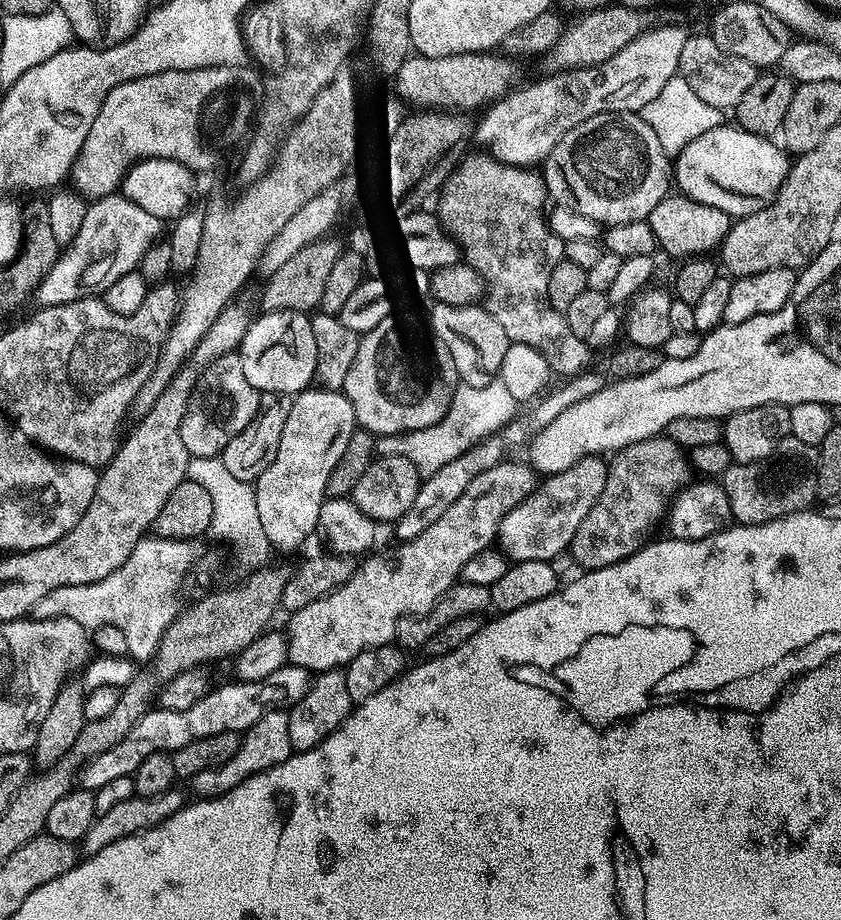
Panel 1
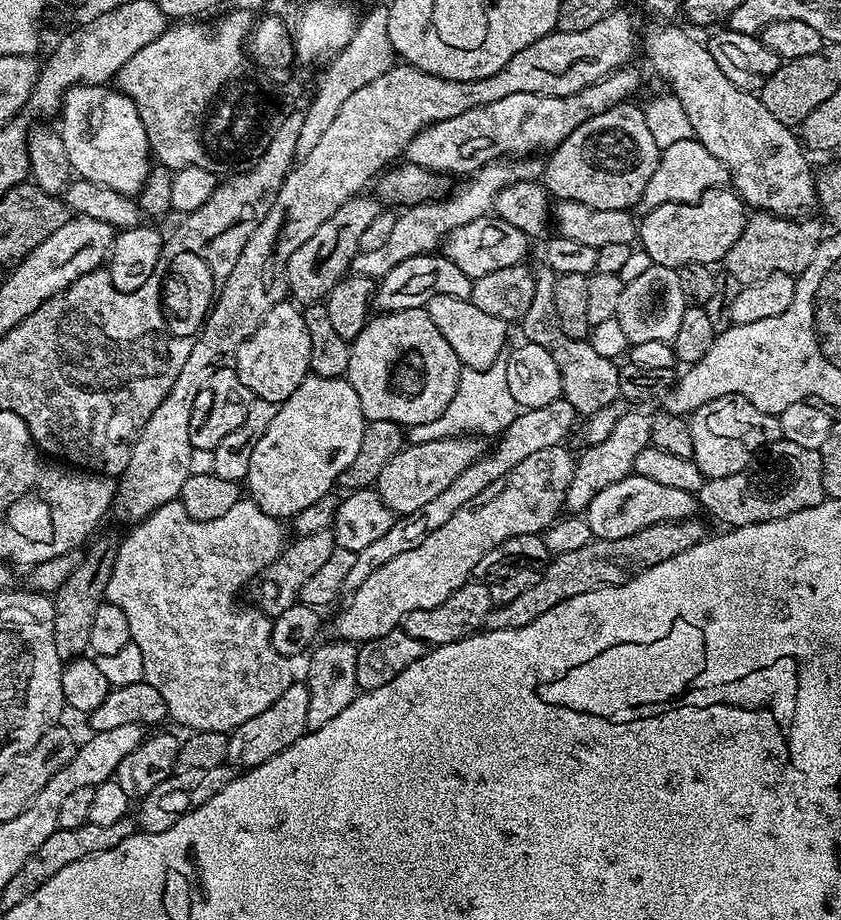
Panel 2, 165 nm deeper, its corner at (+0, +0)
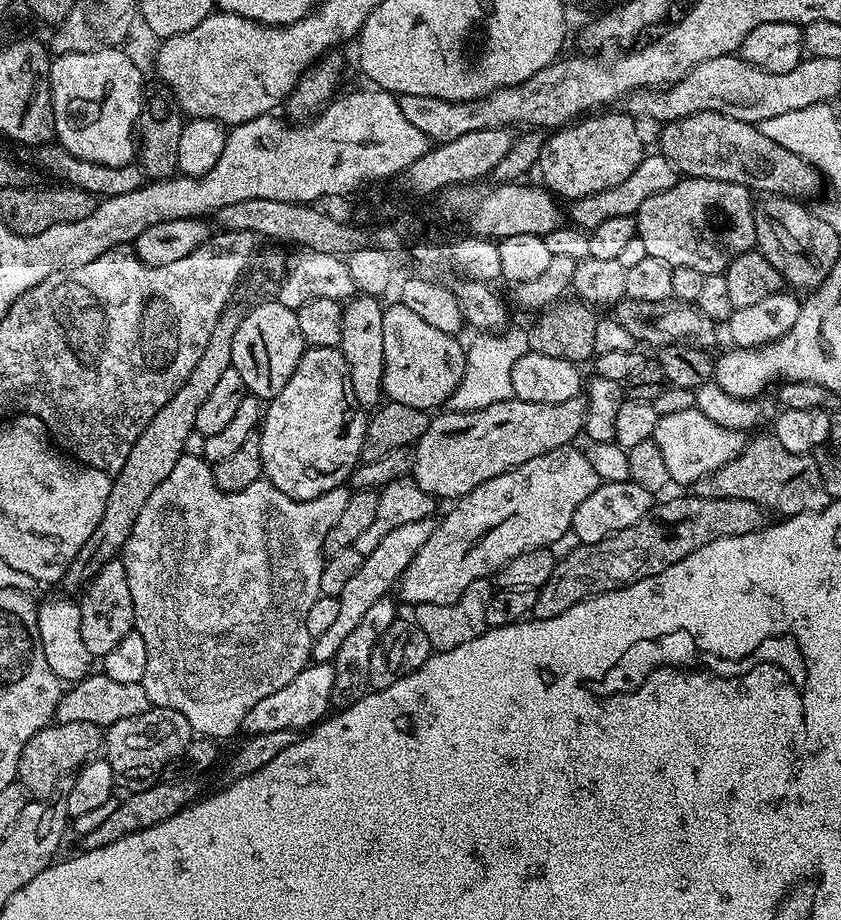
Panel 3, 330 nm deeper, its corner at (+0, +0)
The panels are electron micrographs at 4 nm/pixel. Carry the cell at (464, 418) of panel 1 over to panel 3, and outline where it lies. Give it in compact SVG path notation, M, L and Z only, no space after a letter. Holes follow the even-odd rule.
M523 327L516 328L513 332L507 332L476 334L472 345L470 343L467 345L462 382L458 382L454 394L450 394L446 405L447 411L482 410L486 406L494 406L494 402L513 399L510 374L514 370L514 362L518 362L518 358L522 358L522 354L526 354L530 349L528 333Z

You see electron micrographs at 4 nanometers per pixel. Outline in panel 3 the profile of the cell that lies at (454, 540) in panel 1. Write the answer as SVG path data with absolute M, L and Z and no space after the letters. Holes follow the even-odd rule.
M576 446L550 450L546 454L538 454L538 458L530 458L522 466L510 470L506 474L498 474L498 478L490 478L490 482L482 482L470 494L460 497L454 506L436 525L434 534L426 538L426 546L414 554L408 569L400 577L398 585L399 599L405 600L409 606L417 604L437 604L446 606L454 602L471 586L473 582L495 577L500 569L506 566L518 554L529 552L535 548L552 548L565 535L569 535L574 510L582 506L582 501L590 498L602 481L598 478L588 461L587 455Z

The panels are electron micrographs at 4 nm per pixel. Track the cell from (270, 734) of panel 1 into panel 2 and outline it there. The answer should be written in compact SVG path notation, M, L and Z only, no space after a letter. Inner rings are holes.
M293 682L284 691L282 698L278 698L278 702L274 702L274 706L266 706L266 710L262 710L262 714L254 714L254 718L250 718L246 722L242 722L242 726L232 729L228 738L227 763L237 770L262 766L262 762L274 758L274 754L286 750L286 746L298 742L298 738L302 738L304 733L309 731L309 714L308 685L304 682Z

